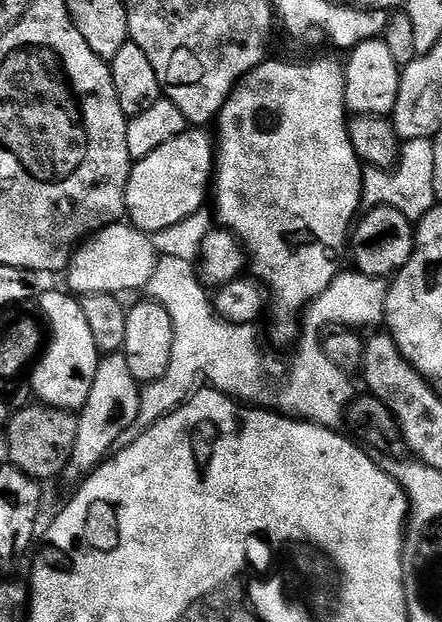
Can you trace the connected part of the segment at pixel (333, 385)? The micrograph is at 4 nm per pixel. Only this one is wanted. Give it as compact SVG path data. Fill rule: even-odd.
M159 255L158 265L152 270L144 289L145 295L168 310L172 318L172 362L158 380L142 388L140 414L136 422L116 438L112 453L125 450L140 438L153 424L160 422L169 412L181 408L192 393L206 385L223 392L247 406L266 406L271 400L273 407L283 414L320 424L324 428L337 429L342 415L347 415L352 399L351 377L332 366L332 358L322 349L322 340L312 333L317 328L330 330L341 326L346 330L363 330L373 324L381 325L386 319L386 299L389 283L380 276L366 276L357 270L339 271L338 276L304 312L304 328L297 345L298 357L290 364L290 373L275 390L270 385L270 372L266 369L266 356L258 341L258 328L253 324L229 324L214 312L211 293L204 287L195 265L179 258ZM306 328L310 332L306 332Z

